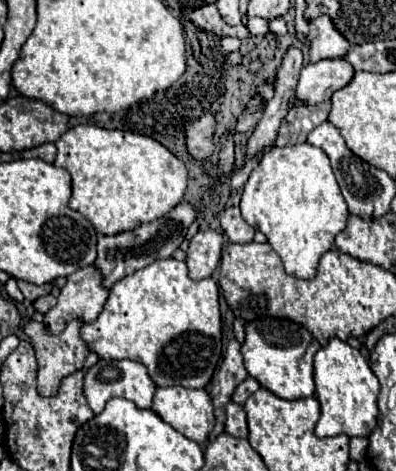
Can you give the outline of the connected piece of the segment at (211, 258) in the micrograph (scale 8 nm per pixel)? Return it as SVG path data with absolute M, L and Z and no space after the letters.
M197 231L187 249L187 267L193 281L211 277L217 269L223 249L223 235L219 231Z

